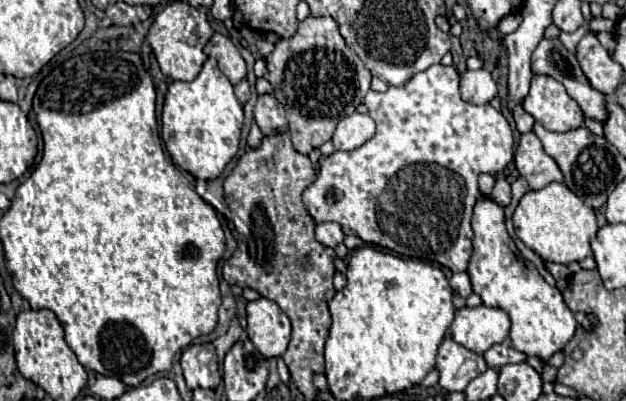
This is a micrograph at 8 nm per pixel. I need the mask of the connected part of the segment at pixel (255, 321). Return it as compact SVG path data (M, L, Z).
M270 299L250 301L248 337L264 357L280 357L290 343L290 319Z

